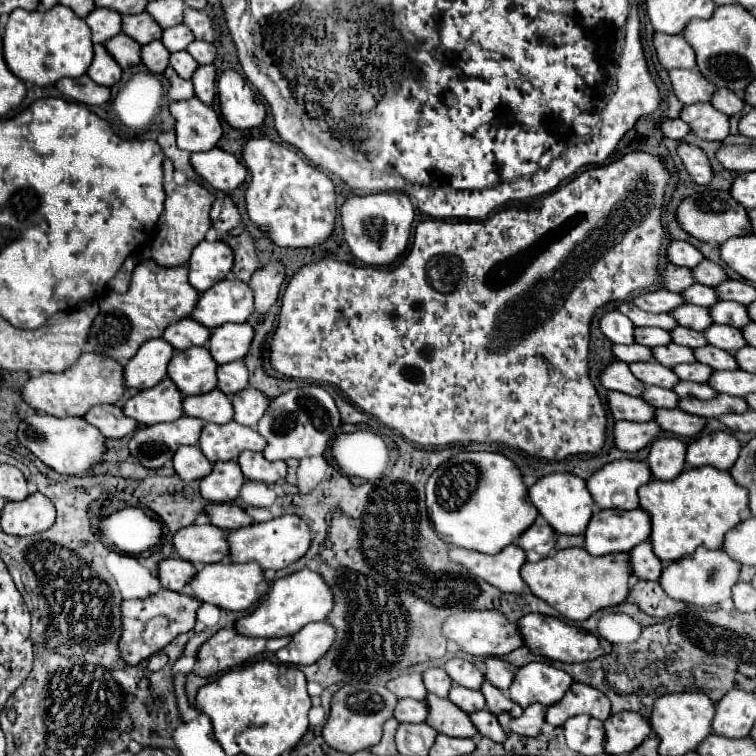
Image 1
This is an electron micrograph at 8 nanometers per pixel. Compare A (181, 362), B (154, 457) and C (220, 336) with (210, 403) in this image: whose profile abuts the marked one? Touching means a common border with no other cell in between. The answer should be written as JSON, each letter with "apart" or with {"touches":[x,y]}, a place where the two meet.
{"A":{"touches":[200,393]},"B":{"touches":[195,417]},"C":"apart"}

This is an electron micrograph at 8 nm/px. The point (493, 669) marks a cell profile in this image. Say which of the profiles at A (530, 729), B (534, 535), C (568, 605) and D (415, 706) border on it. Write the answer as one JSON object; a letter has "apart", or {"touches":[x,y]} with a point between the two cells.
{"A":"apart","B":"apart","C":"apart","D":"apart"}

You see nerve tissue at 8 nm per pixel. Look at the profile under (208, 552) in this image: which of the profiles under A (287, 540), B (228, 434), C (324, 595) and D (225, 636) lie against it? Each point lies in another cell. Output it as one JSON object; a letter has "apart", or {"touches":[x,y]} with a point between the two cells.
{"A":{"touches":[227,545]},"B":"apart","C":"apart","D":"apart"}

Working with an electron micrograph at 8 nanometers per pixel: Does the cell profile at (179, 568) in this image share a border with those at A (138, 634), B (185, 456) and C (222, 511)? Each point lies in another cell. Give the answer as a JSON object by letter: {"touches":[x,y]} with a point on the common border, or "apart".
{"A":{"touches":[173,590]},"B":"apart","C":"apart"}

